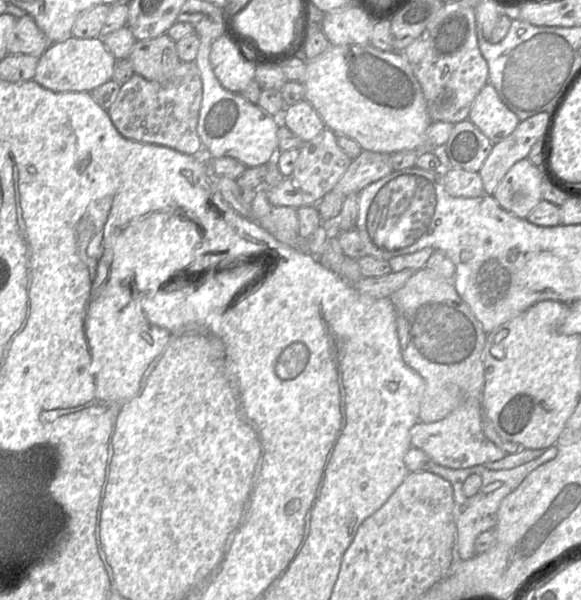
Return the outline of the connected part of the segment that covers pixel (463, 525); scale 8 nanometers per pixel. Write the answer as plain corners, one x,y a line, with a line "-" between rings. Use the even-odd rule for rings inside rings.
553,445
544,450
539,457
518,467
503,470
490,470
483,465
464,469
454,469
439,464
432,465
429,471
450,482
453,488
458,561
467,561
475,556
475,541
481,533
494,529
501,501
512,493
533,470
553,460
557,454
558,448
-
471,474
478,474
482,479
482,484
476,495
467,497
463,492
463,483

